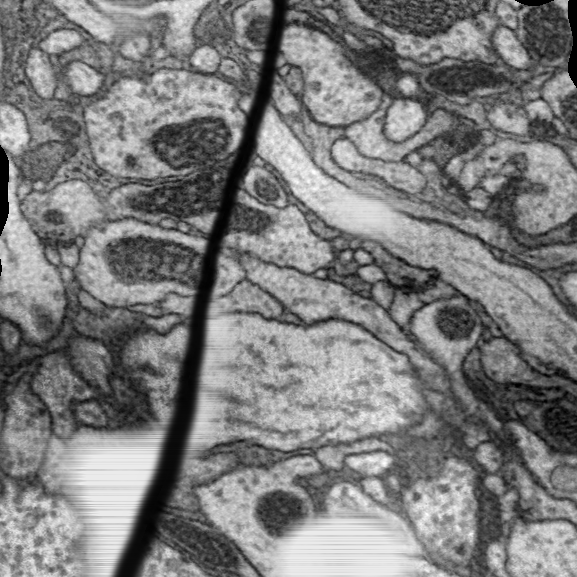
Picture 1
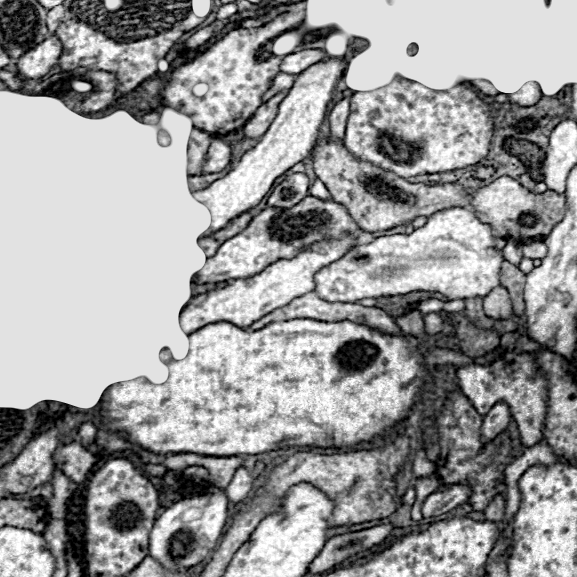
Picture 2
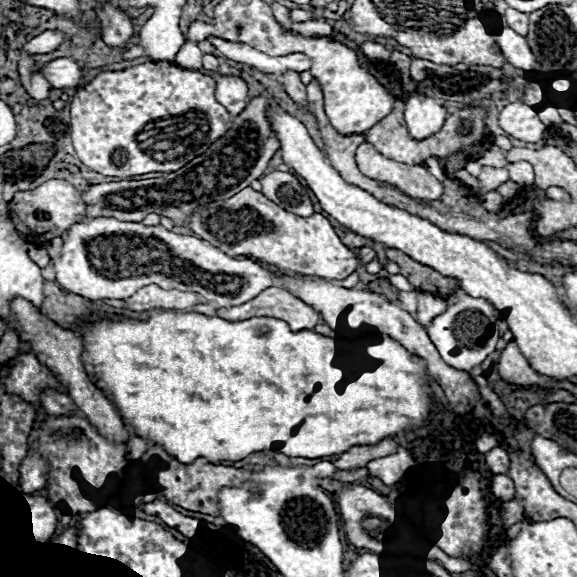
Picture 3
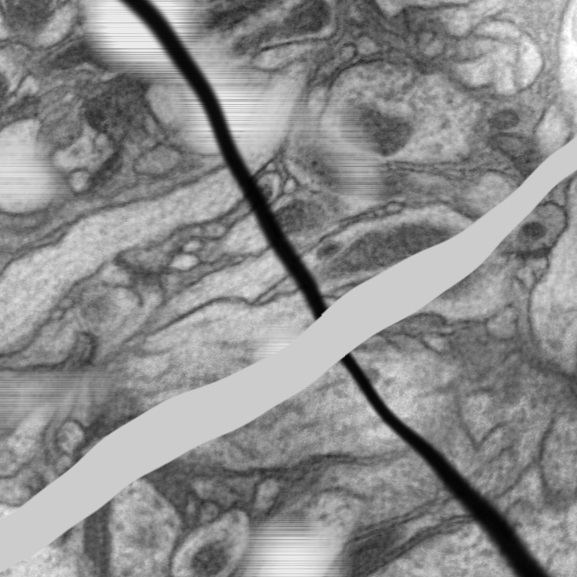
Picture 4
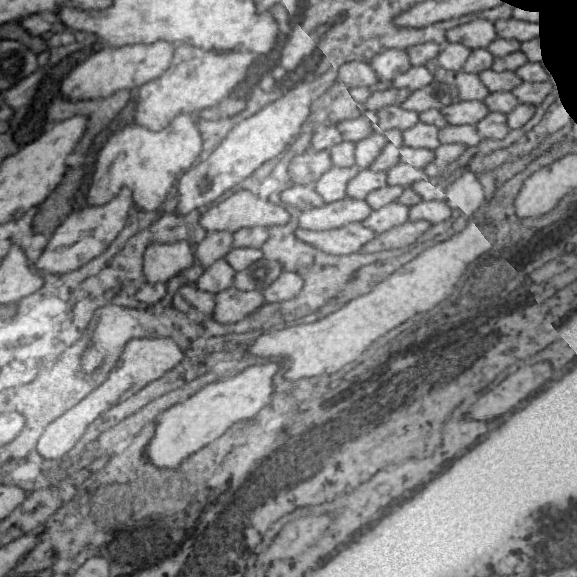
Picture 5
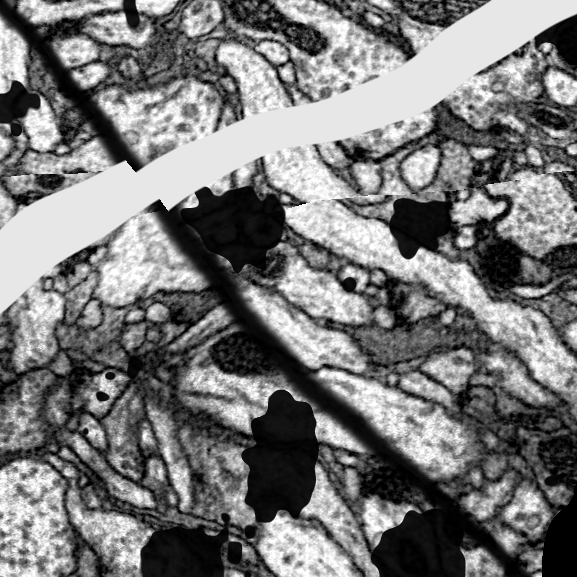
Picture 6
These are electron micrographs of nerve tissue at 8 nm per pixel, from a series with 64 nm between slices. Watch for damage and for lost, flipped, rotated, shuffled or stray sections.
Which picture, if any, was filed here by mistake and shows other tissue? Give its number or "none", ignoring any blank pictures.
5

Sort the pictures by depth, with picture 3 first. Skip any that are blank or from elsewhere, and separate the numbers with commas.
3, 1, 4, 2, 6

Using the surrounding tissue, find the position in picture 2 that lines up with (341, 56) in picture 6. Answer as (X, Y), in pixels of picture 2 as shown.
(229, 71)

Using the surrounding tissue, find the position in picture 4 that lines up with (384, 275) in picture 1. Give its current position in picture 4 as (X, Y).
(169, 263)

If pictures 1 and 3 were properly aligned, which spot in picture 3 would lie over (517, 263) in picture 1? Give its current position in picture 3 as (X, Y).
(529, 266)

